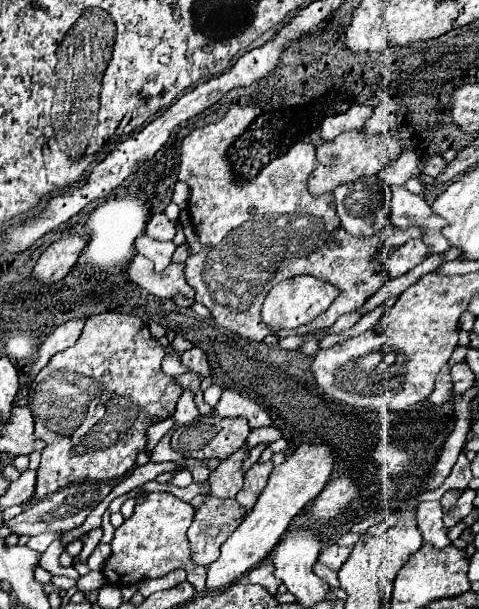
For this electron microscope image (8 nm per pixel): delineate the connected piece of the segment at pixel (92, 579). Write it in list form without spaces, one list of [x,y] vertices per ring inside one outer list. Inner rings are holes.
[[[90,570],[86,576],[78,578],[78,590],[80,592],[88,592],[88,590],[98,590],[102,588],[106,582],[104,582],[104,574],[102,570]]]

